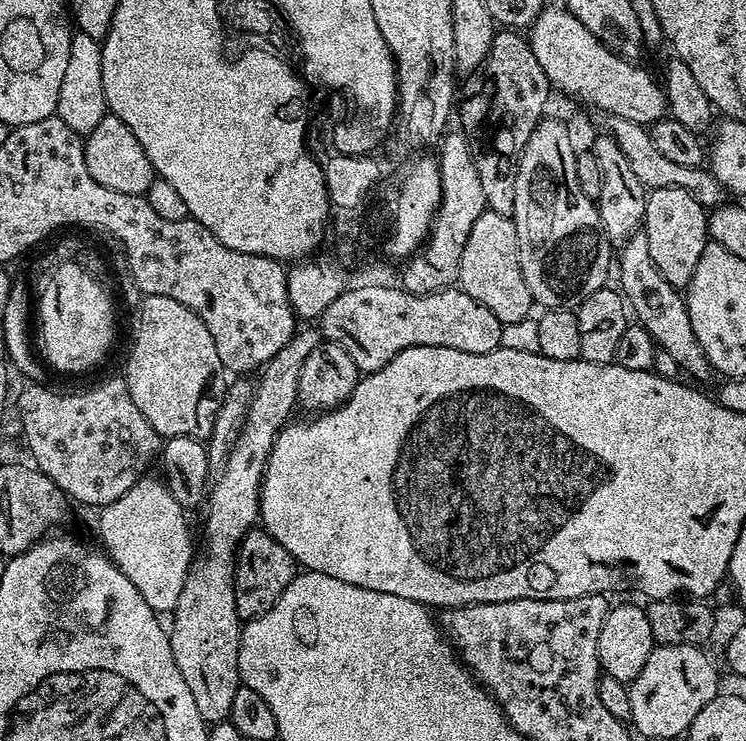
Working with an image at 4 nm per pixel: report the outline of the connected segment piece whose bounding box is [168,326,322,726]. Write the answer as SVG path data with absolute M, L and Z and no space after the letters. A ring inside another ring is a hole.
M316 326L297 327L296 333L270 358L270 362L259 369L260 381L255 381L252 399L248 402L248 410L244 414L244 423L236 441L232 443L230 454L226 458L224 468L215 477L206 497L208 517L204 520L204 545L200 553L188 566L186 582L182 586L182 594L178 594L176 608L170 613L172 628L168 632L170 650L174 654L174 662L178 666L178 674L190 689L194 702L198 705L198 714L202 714L205 724L222 724L229 719L234 694L238 693L242 681L240 678L240 629L242 621L236 609L234 598L234 582L236 581L236 558L240 550L242 538L257 523L260 515L260 487L264 481L264 471L270 458L270 450L278 438L278 434L289 423L292 407L297 407L298 374L302 372L302 362L306 362L310 350L322 343L320 329Z

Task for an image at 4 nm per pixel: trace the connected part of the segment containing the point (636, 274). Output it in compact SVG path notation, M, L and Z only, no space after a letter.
M643 231L633 232L628 237L628 241L619 249L618 268L619 264L620 284L618 283L618 288L634 317L635 323L641 324L655 338L657 348L670 353L674 357L674 362L678 362L680 369L685 373L688 371L693 376L693 378L691 377L693 381L708 380L714 376L711 362L706 358L702 346L698 346L698 338L694 338L694 326L690 326L690 314L685 297L682 295L681 289L670 286L670 282L666 282L666 278L662 278L658 266L654 266L654 258L650 258L650 242L646 242Z

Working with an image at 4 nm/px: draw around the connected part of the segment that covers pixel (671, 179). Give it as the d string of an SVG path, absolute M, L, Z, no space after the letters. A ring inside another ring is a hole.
M611 117L607 121L607 131L622 146L622 154L626 154L626 159L630 161L630 166L634 170L634 175L638 177L638 182L642 182L645 189L665 188L674 186L678 190L686 190L698 198L698 202L705 210L711 210L725 199L726 193L724 187L717 182L707 167L701 166L678 166L678 162L670 162L659 152L658 146L654 146L652 133L645 125L635 124L626 118Z

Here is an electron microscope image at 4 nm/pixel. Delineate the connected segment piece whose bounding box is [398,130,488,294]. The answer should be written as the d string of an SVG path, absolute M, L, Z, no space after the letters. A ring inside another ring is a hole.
M449 131L439 141L440 156L440 205L436 208L436 217L428 239L422 247L407 257L404 273L398 280L399 287L410 294L434 294L443 288L451 288L458 281L458 270L462 270L462 250L466 250L466 238L474 230L474 222L482 218L488 207L486 193L482 191L482 181L478 179L478 166L474 149L463 131Z

